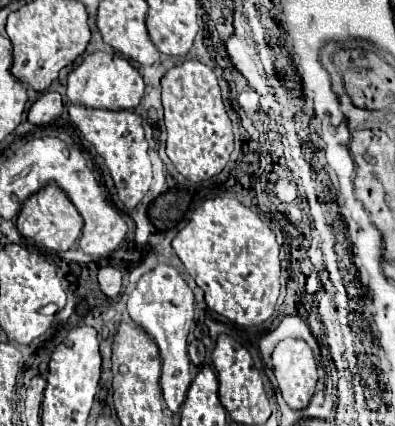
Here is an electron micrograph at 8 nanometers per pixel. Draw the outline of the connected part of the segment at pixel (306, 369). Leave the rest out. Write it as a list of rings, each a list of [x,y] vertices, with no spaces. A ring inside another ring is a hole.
[[[282,340],[272,352],[274,376],[286,404],[294,410],[306,408],[318,381],[312,350],[304,340]]]

